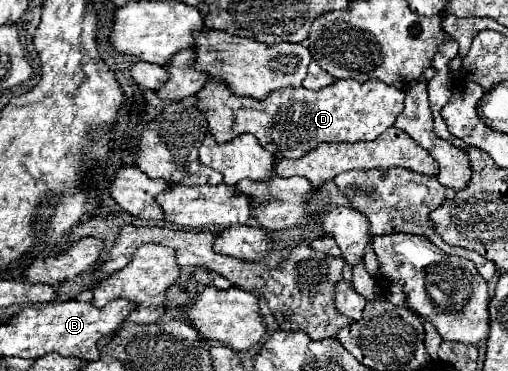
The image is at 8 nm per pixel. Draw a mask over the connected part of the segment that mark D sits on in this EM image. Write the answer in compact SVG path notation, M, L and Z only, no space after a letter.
M376 78L368 82L336 80L322 90L282 88L264 100L238 96L218 80L210 80L196 92L198 110L206 116L216 142L224 144L240 134L254 134L264 150L278 158L300 158L322 142L376 140L390 128L404 108L404 92Z

